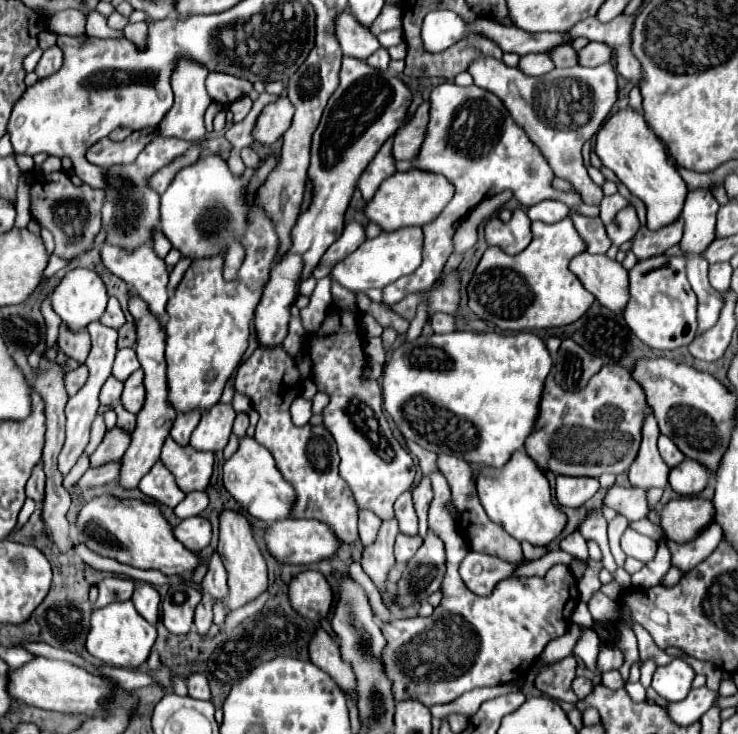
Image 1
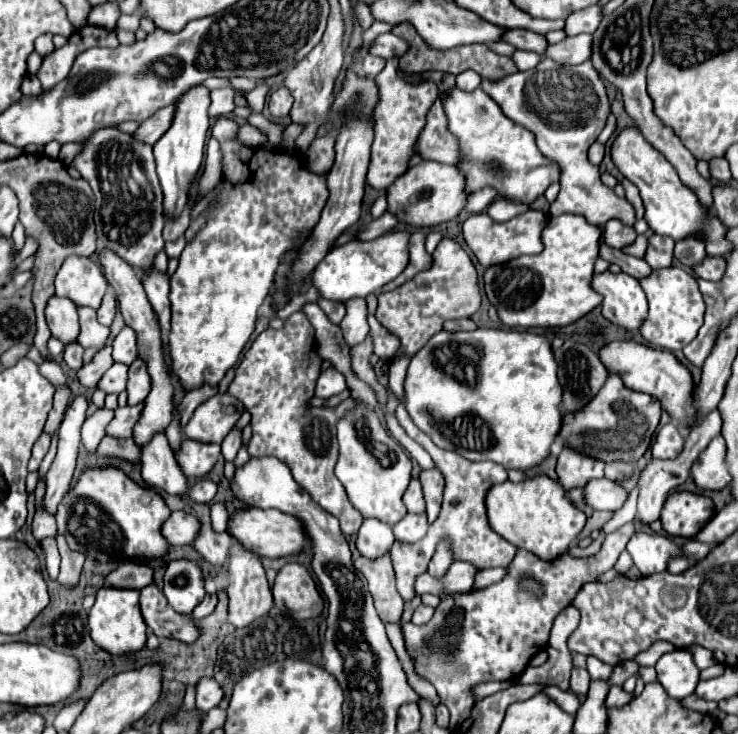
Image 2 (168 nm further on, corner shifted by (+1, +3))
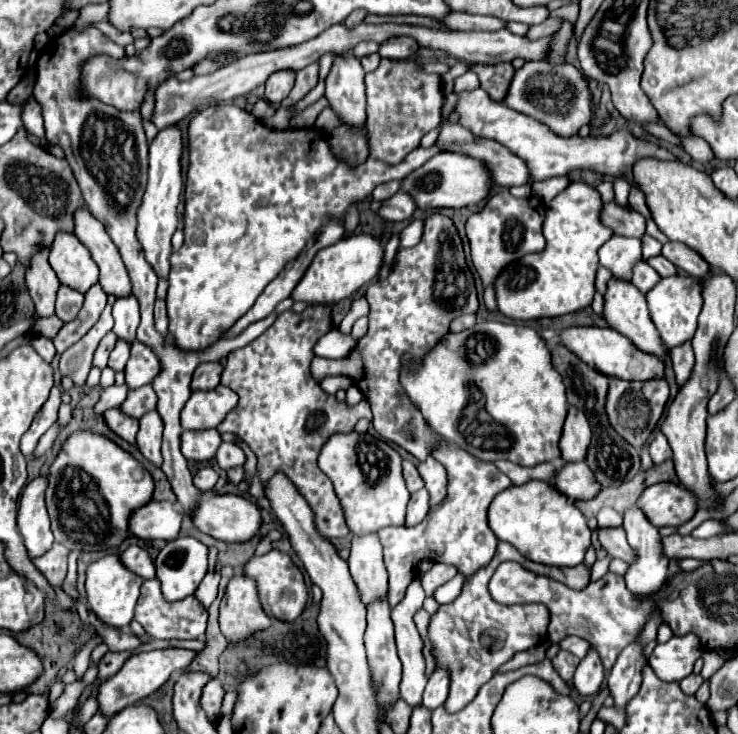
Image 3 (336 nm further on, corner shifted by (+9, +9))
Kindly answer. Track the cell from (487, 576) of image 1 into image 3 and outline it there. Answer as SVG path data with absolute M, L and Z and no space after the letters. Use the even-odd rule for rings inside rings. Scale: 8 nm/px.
M434 563L434 565L432 565L432 569L430 569L430 571L426 571L426 573L424 573L424 577L422 577L422 587L424 587L426 595L432 595L436 587L444 585L446 581L450 581L456 573L458 573L458 571L456 571L456 567L452 567L452 565Z

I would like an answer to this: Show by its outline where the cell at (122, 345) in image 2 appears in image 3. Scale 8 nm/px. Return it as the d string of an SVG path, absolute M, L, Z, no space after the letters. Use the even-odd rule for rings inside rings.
M126 295L126 297L118 297L114 303L114 333L120 339L126 341L134 341L136 339L136 327L140 323L140 311L138 311L138 301L134 295Z

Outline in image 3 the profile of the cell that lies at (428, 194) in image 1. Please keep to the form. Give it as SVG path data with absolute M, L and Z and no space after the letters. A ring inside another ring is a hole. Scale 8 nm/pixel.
M440 153L430 161L426 161L426 165L422 165L420 169L412 171L402 181L402 189L416 199L416 205L422 211L438 211L444 207L458 209L476 205L490 195L492 185L494 181L490 177L490 169L482 161L460 153Z

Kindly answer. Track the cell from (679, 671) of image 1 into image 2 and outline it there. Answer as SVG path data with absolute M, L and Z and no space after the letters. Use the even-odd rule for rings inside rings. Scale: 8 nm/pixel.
M676 649L672 653L666 653L654 667L658 673L658 683L672 699L684 699L694 693L700 671L694 665L690 651Z

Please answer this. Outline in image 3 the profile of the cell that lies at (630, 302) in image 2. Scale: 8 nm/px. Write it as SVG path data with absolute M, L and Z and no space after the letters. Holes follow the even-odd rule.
M612 279L608 283L608 291L604 295L604 319L612 329L616 329L624 337L628 337L632 341L632 345L636 345L636 349L640 349L642 353L652 353L660 361L666 361L670 351L662 343L662 339L660 339L660 335L658 335L658 331L656 331L656 327L654 327L654 323L650 319L646 297L632 283L618 281L618 279Z

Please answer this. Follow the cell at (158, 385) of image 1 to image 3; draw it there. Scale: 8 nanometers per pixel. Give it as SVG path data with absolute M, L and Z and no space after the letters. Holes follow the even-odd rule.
M78 209L76 219L74 219L74 235L80 239L82 245L88 247L92 253L92 259L96 261L100 269L100 285L102 289L110 295L114 293L116 297L124 297L132 293L130 277L126 275L126 269L122 265L118 247L112 243L108 237L104 225L92 217L88 209Z

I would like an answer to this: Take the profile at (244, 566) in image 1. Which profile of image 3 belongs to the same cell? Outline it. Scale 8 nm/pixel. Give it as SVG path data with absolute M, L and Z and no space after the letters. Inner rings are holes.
M242 573L232 577L220 603L220 631L226 641L244 641L252 633L268 629L270 625L270 617L258 603L254 579L248 579Z

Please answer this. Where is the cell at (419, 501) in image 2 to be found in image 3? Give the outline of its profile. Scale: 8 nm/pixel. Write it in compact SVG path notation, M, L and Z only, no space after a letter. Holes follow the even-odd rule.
M404 459L404 461L402 461L402 469L404 469L406 487L408 487L410 493L414 493L414 491L418 491L418 489L424 487L424 481L422 481L422 477L420 477L420 473L418 473L418 469L416 469L416 465L414 465L412 461Z

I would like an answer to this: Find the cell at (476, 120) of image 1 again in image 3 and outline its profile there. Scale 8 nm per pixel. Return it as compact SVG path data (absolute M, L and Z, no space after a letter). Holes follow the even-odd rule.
M484 89L466 91L466 93L460 93L458 97L460 97L460 101L458 101L456 111L460 113L460 125L470 129L474 135L494 139L494 141L506 145L510 151L518 153L518 157L522 157L528 163L532 181L568 175L570 171L576 171L576 169L590 169L590 171L596 171L600 175L612 175L612 177L624 175L624 179L628 179L630 185L638 187L638 183L632 177L632 167L636 161L646 159L646 157L656 157L662 161L664 159L666 161L676 159L664 147L650 143L646 139L638 139L628 129L620 129L608 137L602 137L602 135L596 135L596 137L594 135L560 137L560 135L554 135L554 131L550 131L546 125L538 123L536 119L522 115L522 113L506 107L504 103L492 101L484 93Z

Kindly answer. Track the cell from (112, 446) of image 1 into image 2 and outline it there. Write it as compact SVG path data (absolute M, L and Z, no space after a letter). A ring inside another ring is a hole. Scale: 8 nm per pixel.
M142 403L136 407L118 407L114 413L114 419L106 427L106 435L118 437L118 439L132 437L132 429L140 417L140 411L142 411Z

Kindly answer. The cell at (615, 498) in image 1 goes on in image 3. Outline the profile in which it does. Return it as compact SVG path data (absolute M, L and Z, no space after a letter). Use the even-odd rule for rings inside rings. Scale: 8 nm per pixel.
M584 461L564 463L558 469L558 477L554 477L552 487L566 495L570 501L590 499L600 491L600 485L594 479L594 473L588 469Z

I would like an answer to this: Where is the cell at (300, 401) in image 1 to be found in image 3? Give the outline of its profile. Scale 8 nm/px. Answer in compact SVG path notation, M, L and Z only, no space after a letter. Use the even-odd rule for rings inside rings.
M328 377L328 379L322 381L324 391L328 391L332 395L335 395L338 389L344 389L346 391L350 385L352 385L352 381L348 377Z

